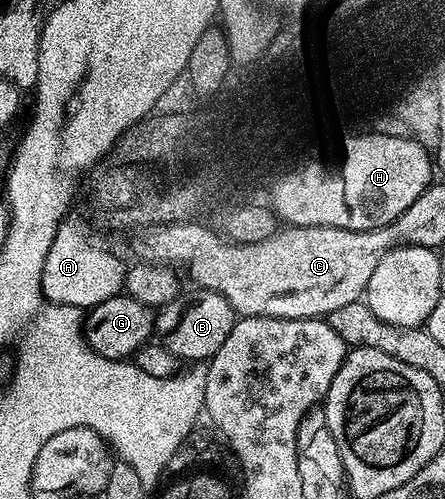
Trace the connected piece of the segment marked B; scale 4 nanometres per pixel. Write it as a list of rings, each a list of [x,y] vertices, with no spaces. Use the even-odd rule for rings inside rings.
[[[192,288],[192,291],[177,294],[174,300],[170,300],[165,306],[159,307],[154,314],[154,338],[159,345],[177,358],[188,364],[200,364],[214,356],[218,348],[222,348],[222,343],[226,341],[226,336],[234,328],[238,315],[235,308],[225,300],[221,294],[215,294],[213,290],[203,288]]]

